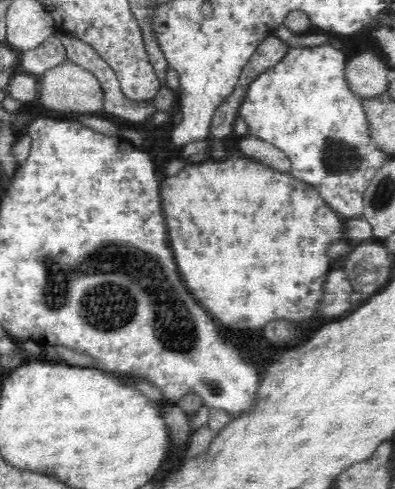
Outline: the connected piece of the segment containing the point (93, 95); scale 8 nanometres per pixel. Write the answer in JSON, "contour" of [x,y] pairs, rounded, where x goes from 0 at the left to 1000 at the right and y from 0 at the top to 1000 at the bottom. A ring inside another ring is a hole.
{"contour":[[[175,121],[149,127],[137,139],[114,143],[99,155],[94,184],[99,209],[111,221],[144,227],[180,227],[182,233],[233,235],[258,225],[266,202],[256,172],[228,145],[187,131]]]}

